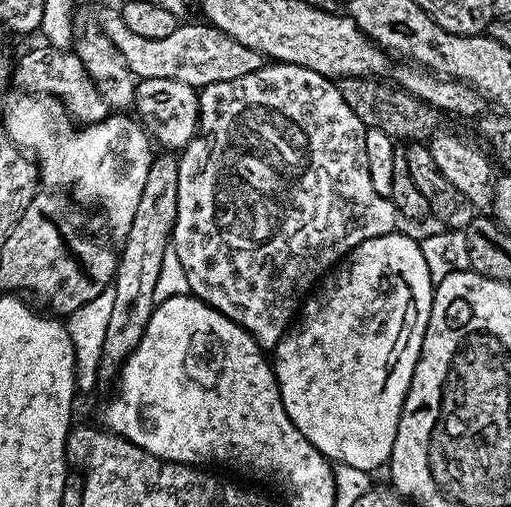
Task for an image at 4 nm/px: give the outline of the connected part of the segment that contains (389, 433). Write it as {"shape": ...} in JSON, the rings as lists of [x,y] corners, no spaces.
{"shape":[[[394,231],[387,235],[379,235],[375,239],[367,239],[363,244],[358,245],[352,253],[348,254],[347,259],[342,260],[320,282],[319,288],[304,302],[299,316],[292,322],[291,328],[281,338],[281,342],[275,346],[275,352],[272,354],[271,364],[273,372],[277,374],[279,391],[283,399],[283,407],[295,423],[295,427],[304,435],[314,447],[330,462],[337,465],[346,465],[363,470],[364,473],[372,474],[373,469],[377,469],[388,462],[395,435],[399,427],[399,415],[403,411],[405,396],[411,383],[411,375],[415,371],[415,363],[419,359],[419,351],[423,347],[423,335],[427,331],[427,323],[431,315],[433,306],[433,290],[435,282],[431,271],[427,271],[427,259],[423,259],[423,251],[416,240],[412,241],[407,234],[402,231]]]}

